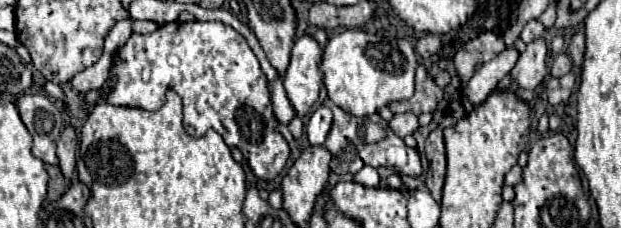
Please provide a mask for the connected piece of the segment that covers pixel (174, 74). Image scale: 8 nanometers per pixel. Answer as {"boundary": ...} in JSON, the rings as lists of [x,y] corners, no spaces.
{"boundary":[[[193,21],[193,23],[165,23],[155,33],[137,35],[133,33],[129,41],[119,49],[121,63],[113,65],[113,73],[117,81],[107,81],[109,93],[103,103],[111,103],[115,107],[137,107],[145,111],[157,111],[165,103],[167,89],[175,89],[175,93],[183,99],[183,127],[189,137],[203,137],[209,129],[217,131],[229,147],[237,147],[249,169],[255,177],[263,181],[273,181],[279,171],[285,169],[289,161],[289,145],[279,133],[279,121],[273,115],[271,93],[267,89],[267,77],[261,71],[261,65],[247,45],[245,37],[237,33],[233,27],[221,21]]]}

